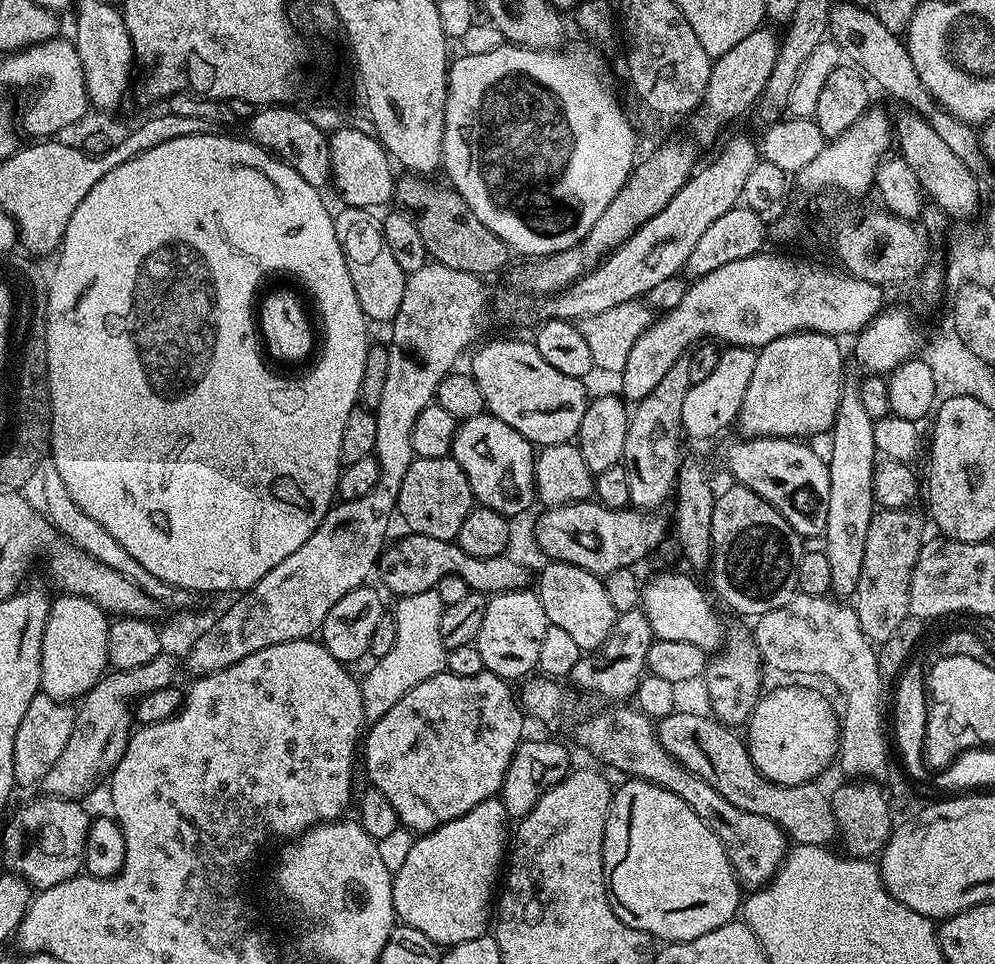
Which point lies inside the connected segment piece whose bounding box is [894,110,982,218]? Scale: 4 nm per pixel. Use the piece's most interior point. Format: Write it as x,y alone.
945,180

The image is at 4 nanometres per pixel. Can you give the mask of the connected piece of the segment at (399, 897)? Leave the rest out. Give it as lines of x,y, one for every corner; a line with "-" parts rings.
498,798
474,806
474,810
438,826
433,832
417,835
406,862
392,878
397,921
422,930
426,938
441,946
461,944
485,935
490,928
490,913
509,844
510,817

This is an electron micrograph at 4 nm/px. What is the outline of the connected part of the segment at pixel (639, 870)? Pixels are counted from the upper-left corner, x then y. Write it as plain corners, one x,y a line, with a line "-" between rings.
628,778
623,782
625,784
612,793
604,831
604,874
614,914
618,914
626,926
642,930
660,942
702,938
702,934
710,934
710,930
718,930
718,926
733,923
742,908
742,885
714,830
710,830
678,794
648,780

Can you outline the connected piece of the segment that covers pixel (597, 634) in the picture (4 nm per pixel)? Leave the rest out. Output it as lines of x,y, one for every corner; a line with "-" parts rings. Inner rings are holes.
561,560
545,563
538,572
538,577
538,595
542,610
546,610
548,623
569,632
581,653
587,654
600,648
602,642
606,642
618,615
606,594
603,579
595,576
590,570
582,570
573,564
563,564

